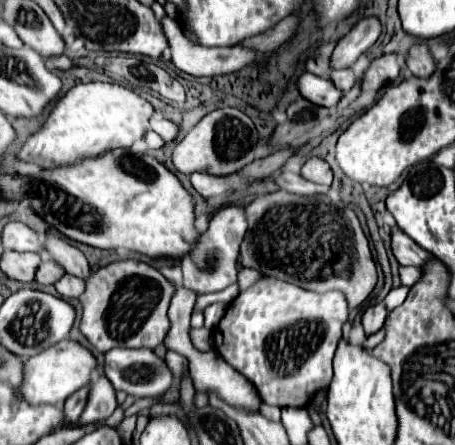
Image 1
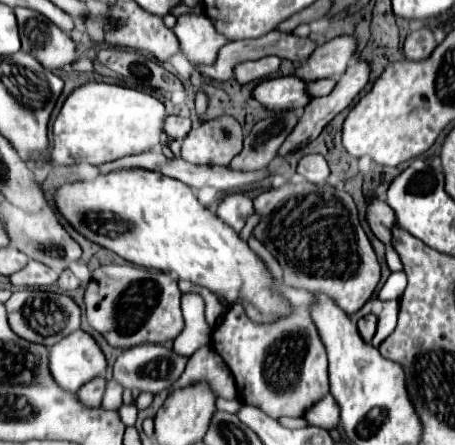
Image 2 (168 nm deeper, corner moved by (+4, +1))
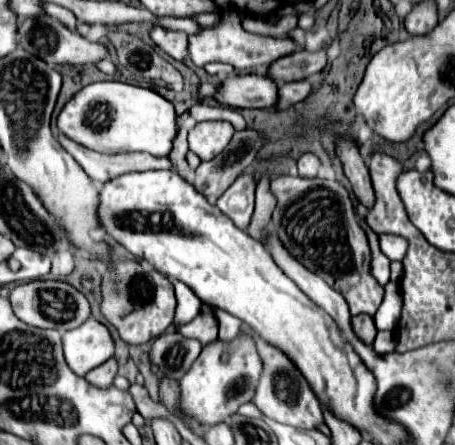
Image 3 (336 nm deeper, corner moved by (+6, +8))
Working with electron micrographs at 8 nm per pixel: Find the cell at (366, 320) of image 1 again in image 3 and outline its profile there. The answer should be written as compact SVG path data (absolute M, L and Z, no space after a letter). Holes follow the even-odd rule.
M367 314L353 316L353 330L361 340L365 340L365 344L373 344L377 328L375 328L375 322L371 316L367 316Z

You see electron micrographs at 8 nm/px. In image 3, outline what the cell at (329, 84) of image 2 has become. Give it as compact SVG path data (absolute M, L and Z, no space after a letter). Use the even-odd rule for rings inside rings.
M297 80L297 82L289 82L289 84L281 84L279 86L279 102L277 102L277 110L289 108L291 104L297 104L301 100L305 100L311 92L311 84L307 80Z

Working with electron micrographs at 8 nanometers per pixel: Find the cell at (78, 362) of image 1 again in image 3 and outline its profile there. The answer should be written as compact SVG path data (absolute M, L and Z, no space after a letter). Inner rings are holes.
M93 318L85 320L79 328L63 334L63 356L77 376L85 376L113 356L109 330Z

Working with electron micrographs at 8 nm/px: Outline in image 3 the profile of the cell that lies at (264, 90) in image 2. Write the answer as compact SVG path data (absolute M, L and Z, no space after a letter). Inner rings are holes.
M265 74L233 76L223 82L215 98L231 108L273 108L279 100L279 84Z

